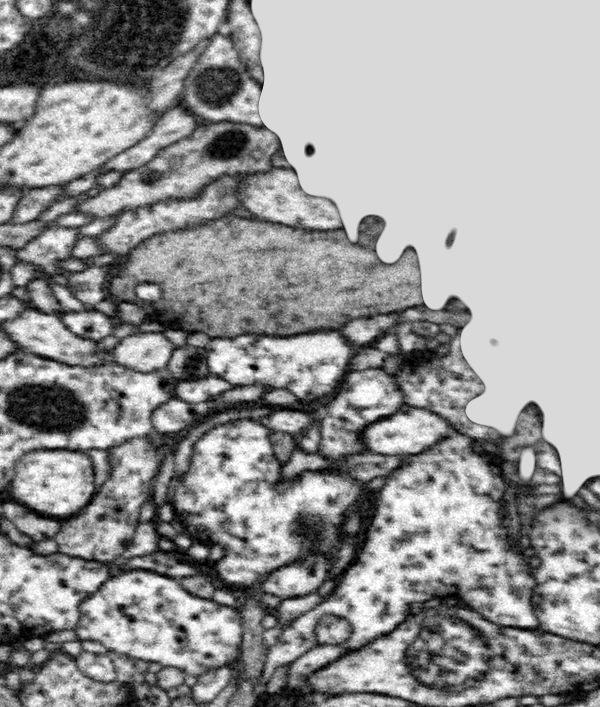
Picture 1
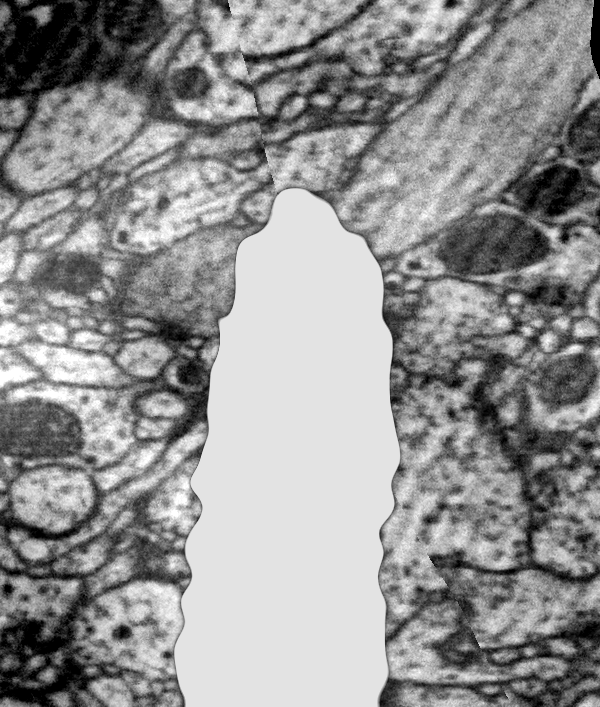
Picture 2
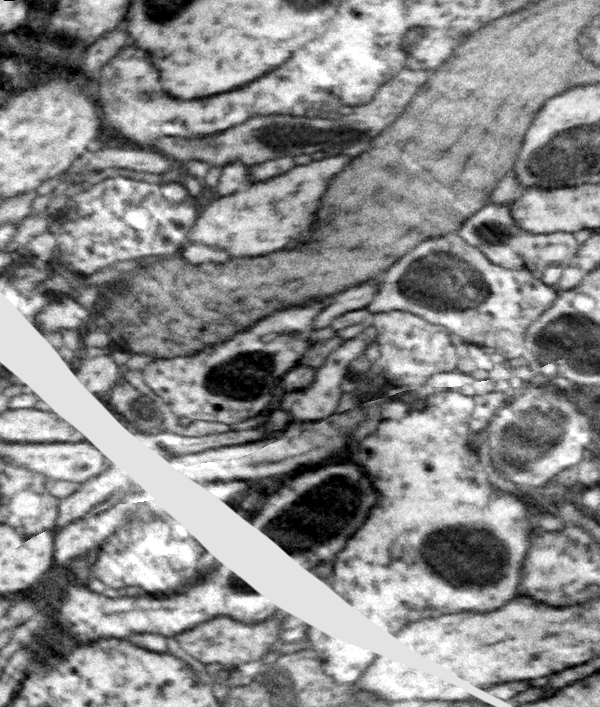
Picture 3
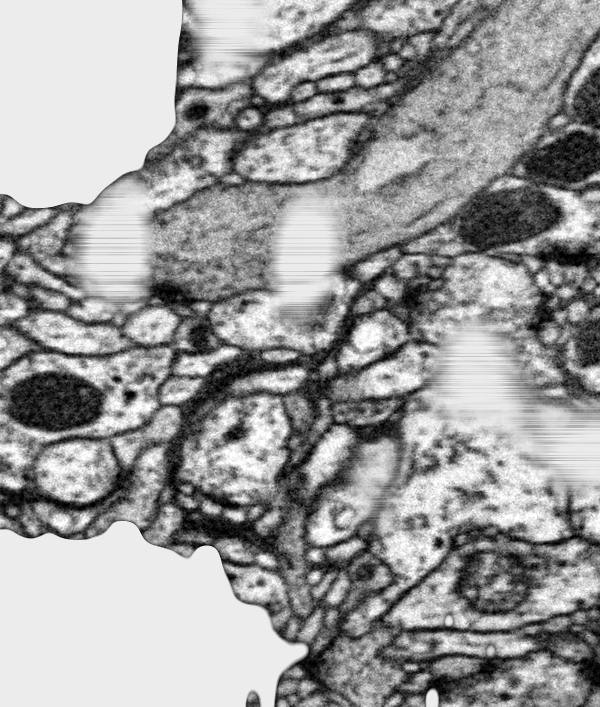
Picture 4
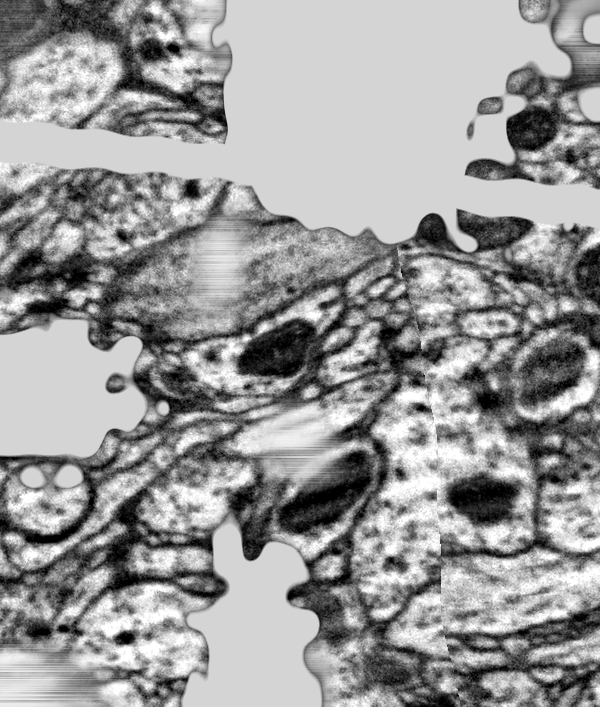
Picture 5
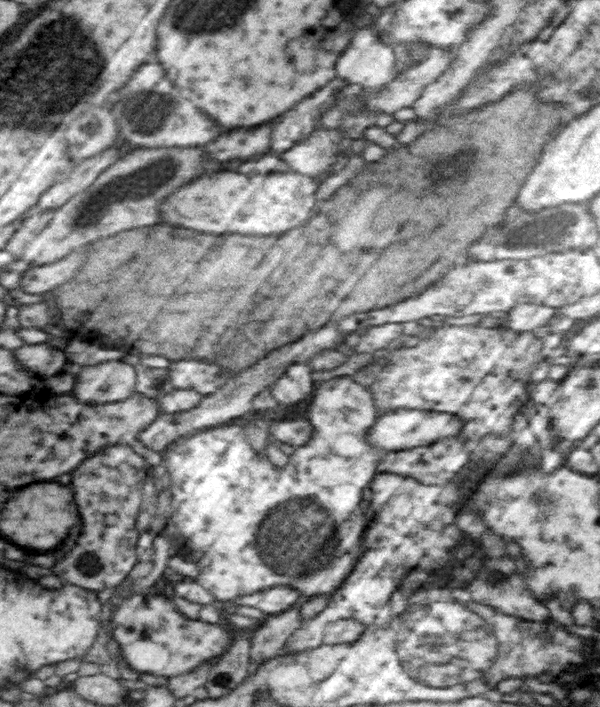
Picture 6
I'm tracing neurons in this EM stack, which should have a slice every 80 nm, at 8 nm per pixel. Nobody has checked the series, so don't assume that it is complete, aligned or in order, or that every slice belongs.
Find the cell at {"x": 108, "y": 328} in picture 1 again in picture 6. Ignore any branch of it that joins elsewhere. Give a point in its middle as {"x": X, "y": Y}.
{"x": 46, "y": 362}

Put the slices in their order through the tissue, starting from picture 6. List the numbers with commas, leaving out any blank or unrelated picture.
6, 1, 4, 2, 5, 3

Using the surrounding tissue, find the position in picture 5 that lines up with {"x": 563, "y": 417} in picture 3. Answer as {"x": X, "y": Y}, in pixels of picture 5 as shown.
{"x": 574, "y": 359}

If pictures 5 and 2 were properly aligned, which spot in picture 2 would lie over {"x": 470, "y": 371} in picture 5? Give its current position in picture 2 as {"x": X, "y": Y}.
{"x": 477, "y": 391}

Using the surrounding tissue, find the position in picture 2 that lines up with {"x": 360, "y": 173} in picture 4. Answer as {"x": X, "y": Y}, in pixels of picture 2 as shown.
{"x": 345, "y": 190}

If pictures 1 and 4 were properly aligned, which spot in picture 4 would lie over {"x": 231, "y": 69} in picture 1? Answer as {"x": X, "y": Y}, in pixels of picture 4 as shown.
{"x": 187, "y": 37}

